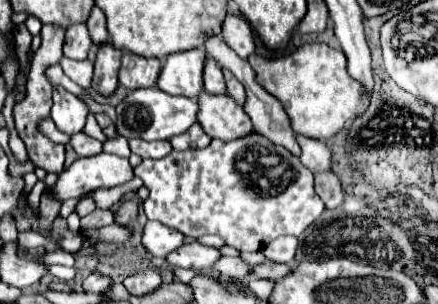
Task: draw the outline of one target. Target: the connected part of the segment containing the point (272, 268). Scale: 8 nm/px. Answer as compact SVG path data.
M273 261L253 267L253 275L263 277L263 279L283 279L285 275L289 275L289 271L291 271L289 265L281 265L281 263L273 263Z

